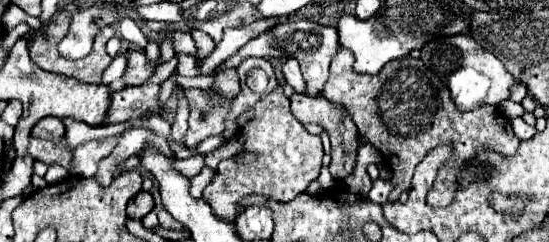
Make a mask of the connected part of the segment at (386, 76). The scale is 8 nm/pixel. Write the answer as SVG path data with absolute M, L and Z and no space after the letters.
M337 50L331 60L331 72L323 94L327 100L341 104L353 118L359 134L367 136L367 140L383 154L395 186L389 202L399 200L401 192L411 188L415 166L437 146L453 146L453 156L439 166L439 176L429 192L429 206L433 208L449 206L453 202L463 166L479 152L495 150L505 157L517 152L520 140L497 106L481 106L471 112L457 110L449 98L449 90L419 58L405 56L391 60L377 76L355 74L351 66L353 54L349 50Z

